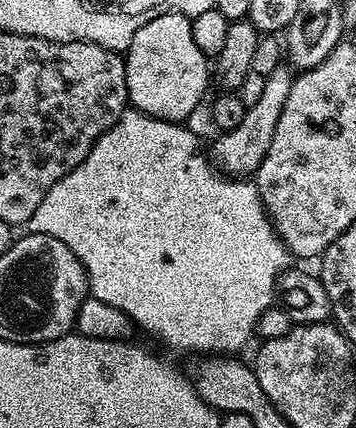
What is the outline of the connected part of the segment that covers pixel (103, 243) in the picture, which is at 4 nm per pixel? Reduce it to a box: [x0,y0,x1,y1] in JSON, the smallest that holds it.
[27,110,291,354]

